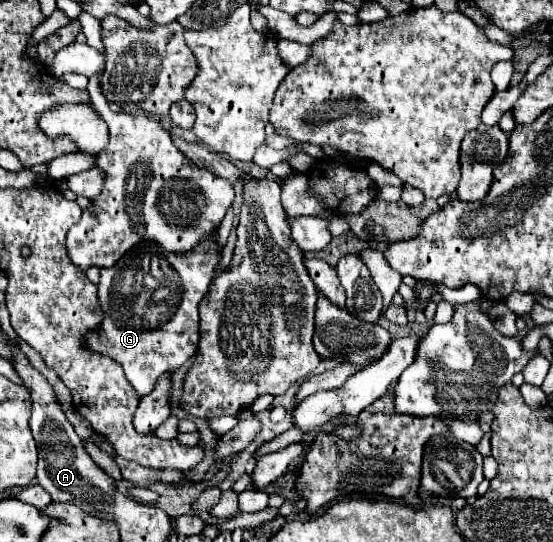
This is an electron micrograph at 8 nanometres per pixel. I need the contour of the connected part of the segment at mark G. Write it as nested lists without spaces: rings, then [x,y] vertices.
[[[215,235],[205,239],[195,251],[187,255],[171,255],[163,249],[131,249],[115,267],[101,269],[99,281],[99,303],[103,311],[103,321],[97,329],[85,333],[83,345],[87,351],[103,353],[115,359],[123,371],[131,387],[137,391],[139,397],[145,397],[153,391],[157,379],[165,373],[175,373],[183,367],[197,351],[199,341],[199,301],[209,289],[209,283],[215,275],[215,267],[219,263],[219,253],[215,249]]]

